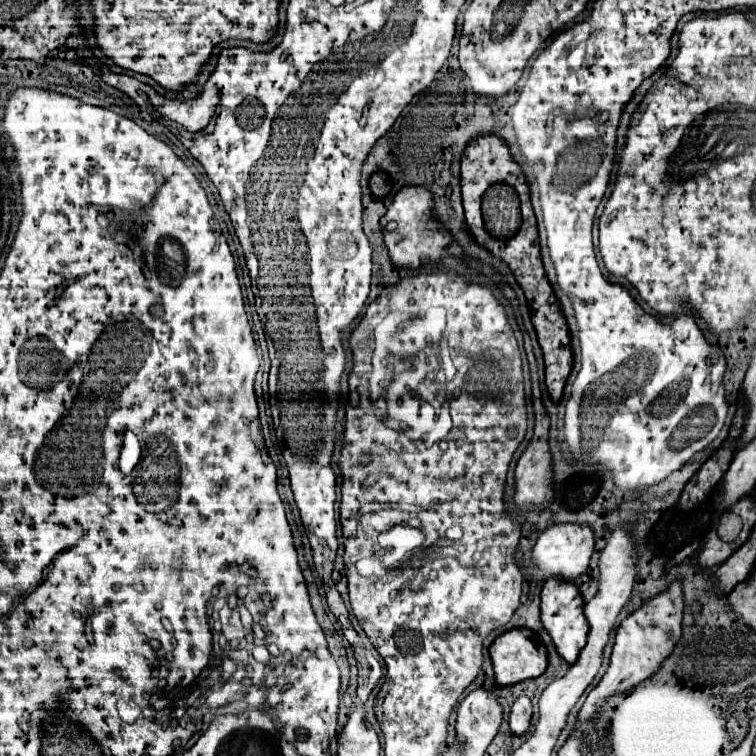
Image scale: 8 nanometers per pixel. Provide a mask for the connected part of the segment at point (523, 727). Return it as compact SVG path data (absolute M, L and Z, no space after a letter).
M520 696L510 712L510 730L514 734L524 734L530 728L530 720L532 720L532 702L528 696Z

